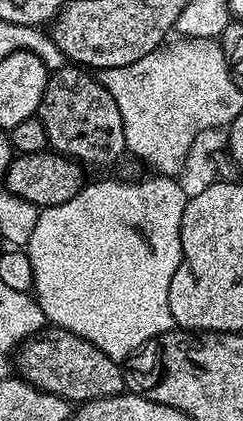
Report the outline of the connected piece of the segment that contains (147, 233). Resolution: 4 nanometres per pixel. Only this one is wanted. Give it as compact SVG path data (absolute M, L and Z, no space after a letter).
M152 177L156 179L140 179L137 183L123 183L120 179L104 179L101 183L85 182L84 186L70 201L62 201L62 205L43 208L36 216L34 233L30 233L27 253L30 257L30 269L34 269L34 296L40 303L42 313L52 327L61 327L64 331L74 333L90 345L98 345L102 353L106 353L114 360L124 361L135 353L146 341L159 335L165 335L173 330L172 314L170 313L170 281L174 281L174 273L180 264L182 253L182 213L186 209L190 198L189 192L184 192L184 187L172 177Z

